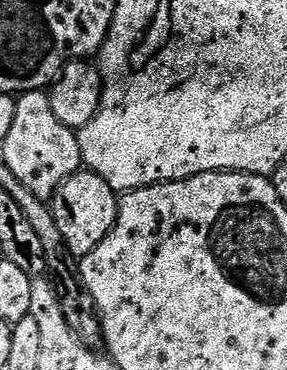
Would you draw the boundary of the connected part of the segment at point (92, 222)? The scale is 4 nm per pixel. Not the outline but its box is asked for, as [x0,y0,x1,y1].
[48,171,120,259]

